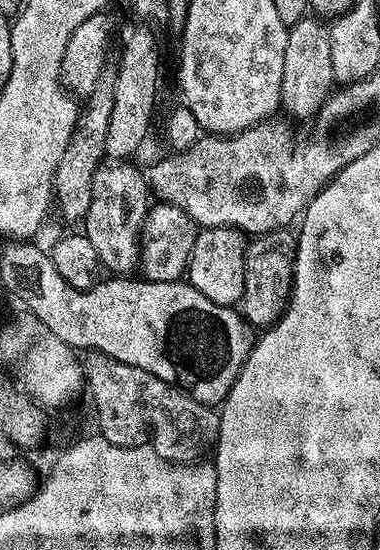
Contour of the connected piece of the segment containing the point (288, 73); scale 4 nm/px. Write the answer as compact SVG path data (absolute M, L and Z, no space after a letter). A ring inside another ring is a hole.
M315 16L303 18L287 31L285 68L281 72L281 106L295 118L314 119L333 93L336 81L333 76L333 59L329 52L330 43L328 23Z

